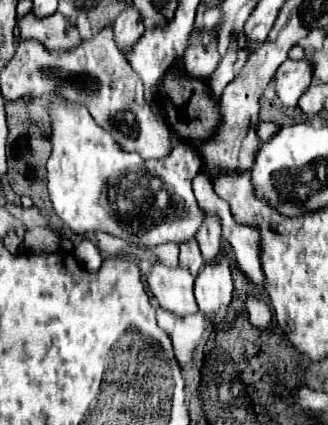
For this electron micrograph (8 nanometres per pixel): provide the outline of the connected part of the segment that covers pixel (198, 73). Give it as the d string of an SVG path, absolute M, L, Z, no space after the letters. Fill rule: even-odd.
M200 34L190 38L190 46L184 54L184 62L186 62L186 70L192 78L206 80L218 66L218 60L220 60L220 56L216 50L216 40L212 40L210 46L202 46Z

